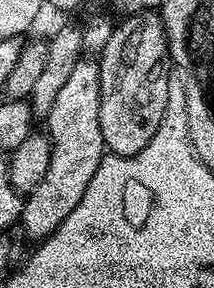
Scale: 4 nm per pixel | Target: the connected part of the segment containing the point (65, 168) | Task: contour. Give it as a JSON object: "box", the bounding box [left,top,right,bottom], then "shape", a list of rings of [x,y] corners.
{"box":[21,57,105,241],"shape":[[[83,57],[77,65],[73,65],[45,120],[45,134],[51,140],[49,169],[37,184],[37,189],[23,199],[21,228],[34,241],[42,241],[56,231],[65,217],[77,209],[77,201],[85,197],[85,189],[89,189],[89,181],[93,181],[93,173],[97,173],[105,154],[100,117],[99,64],[94,58]]]}

